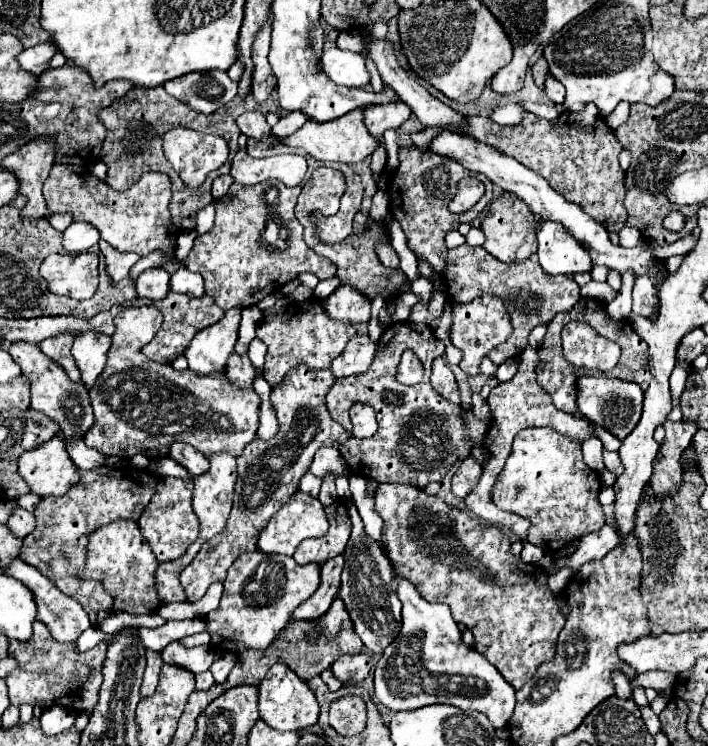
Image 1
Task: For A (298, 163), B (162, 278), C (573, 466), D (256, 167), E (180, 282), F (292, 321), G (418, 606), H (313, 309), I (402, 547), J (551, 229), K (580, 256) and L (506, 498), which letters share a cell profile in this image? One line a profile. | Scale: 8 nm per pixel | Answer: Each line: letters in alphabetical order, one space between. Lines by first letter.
A D
B
C L
E
F H
G
I
J K

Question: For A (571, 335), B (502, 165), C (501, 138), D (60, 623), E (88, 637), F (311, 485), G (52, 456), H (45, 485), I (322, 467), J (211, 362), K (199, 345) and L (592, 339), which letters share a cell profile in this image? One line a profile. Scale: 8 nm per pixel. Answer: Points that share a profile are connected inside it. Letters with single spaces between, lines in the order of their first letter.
A L
B
C
D
E
F
G H
I
J K

